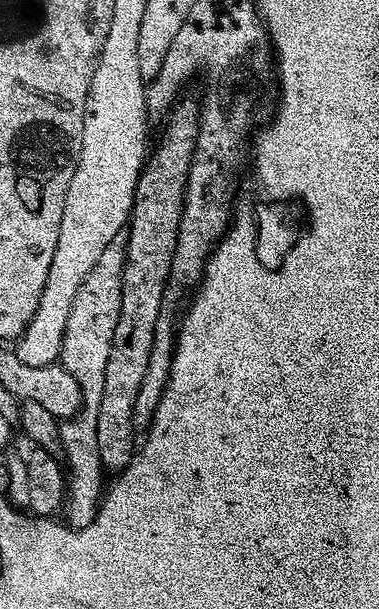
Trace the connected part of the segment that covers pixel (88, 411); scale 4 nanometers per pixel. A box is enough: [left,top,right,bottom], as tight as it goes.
[60,239,125,529]

